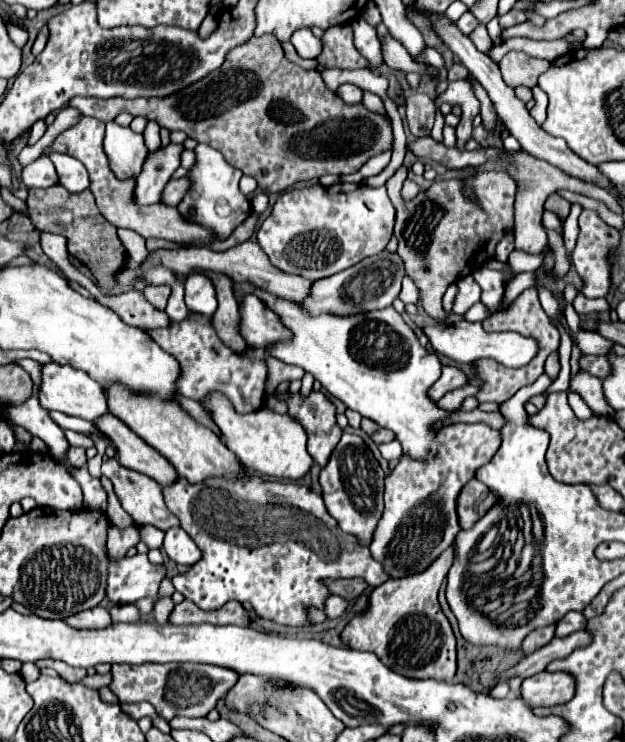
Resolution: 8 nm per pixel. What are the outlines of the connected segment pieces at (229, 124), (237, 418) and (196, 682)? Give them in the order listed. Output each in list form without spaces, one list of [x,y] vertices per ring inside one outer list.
[[[269,34],[259,36],[259,38],[255,36],[255,38],[251,38],[245,46],[237,46],[235,50],[231,50],[231,52],[227,54],[225,64],[223,64],[219,70],[211,72],[211,74],[209,74],[207,78],[203,78],[201,82],[197,82],[197,84],[193,84],[193,86],[189,86],[189,88],[185,88],[185,90],[173,94],[173,96],[167,96],[167,98],[133,98],[133,100],[125,100],[125,98],[97,100],[97,98],[81,98],[81,96],[79,96],[79,98],[73,98],[71,106],[77,108],[77,110],[81,110],[85,116],[93,116],[93,118],[103,120],[103,122],[113,120],[113,118],[115,118],[117,114],[121,114],[121,112],[129,112],[131,116],[145,116],[147,120],[155,120],[155,122],[159,122],[163,128],[167,128],[167,130],[171,130],[171,132],[173,132],[173,130],[181,130],[181,132],[185,132],[189,138],[195,138],[197,142],[203,142],[203,144],[213,146],[215,150],[219,150],[231,166],[239,168],[245,176],[253,176],[253,178],[259,182],[259,188],[261,188],[263,192],[267,192],[267,194],[269,194],[269,192],[283,192],[285,188],[289,188],[289,186],[293,186],[293,184],[297,184],[297,182],[311,182],[311,180],[315,180],[315,178],[319,178],[319,176],[323,176],[323,174],[337,174],[337,176],[353,174],[353,172],[357,172],[369,158],[373,158],[373,156],[377,156],[377,154],[381,154],[381,152],[393,150],[393,128],[391,128],[391,120],[389,120],[387,116],[377,114],[377,112],[371,112],[371,110],[367,110],[363,104],[347,104],[347,102],[343,102],[335,92],[331,92],[331,90],[325,86],[325,82],[323,82],[323,78],[321,78],[319,72],[315,72],[315,70],[303,70],[303,68],[299,68],[297,64],[289,62],[289,60],[283,56],[283,48],[281,48],[279,40],[273,38],[273,36],[269,36]]]
[[[221,392],[207,394],[201,404],[209,412],[211,420],[217,424],[223,444],[237,456],[237,460],[245,468],[261,472],[265,476],[291,480],[299,480],[309,472],[313,458],[307,452],[307,434],[295,418],[287,414],[277,414],[267,408],[251,414],[237,414],[229,398],[225,398]]]
[[[117,664],[111,668],[113,682],[111,690],[119,696],[121,702],[149,702],[155,712],[171,720],[175,716],[207,716],[219,700],[235,686],[241,674],[209,664]]]

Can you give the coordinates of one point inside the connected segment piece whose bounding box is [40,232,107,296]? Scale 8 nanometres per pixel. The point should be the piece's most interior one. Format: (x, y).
(54, 246)

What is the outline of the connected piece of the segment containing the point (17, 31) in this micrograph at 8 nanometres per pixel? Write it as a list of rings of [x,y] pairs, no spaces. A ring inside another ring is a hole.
[[[7,26],[7,30],[9,30],[9,36],[11,36],[11,40],[15,42],[15,46],[19,46],[19,48],[23,48],[25,44],[27,44],[27,40],[29,40],[29,36],[27,36],[27,32],[25,30],[21,30],[19,26]]]

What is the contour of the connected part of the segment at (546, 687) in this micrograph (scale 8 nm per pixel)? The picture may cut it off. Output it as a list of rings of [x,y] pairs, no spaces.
[[[539,672],[523,680],[523,700],[535,706],[559,706],[573,698],[575,678],[567,672]]]

